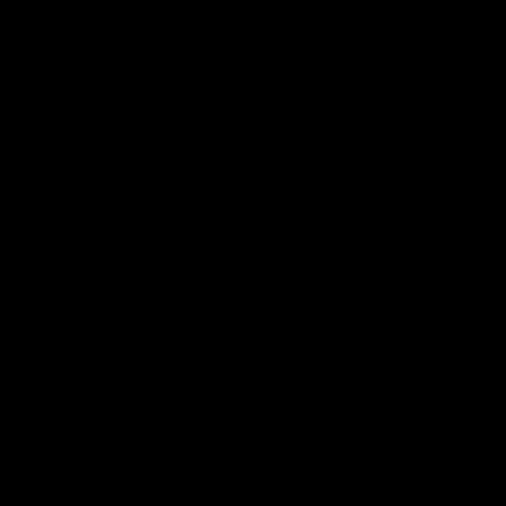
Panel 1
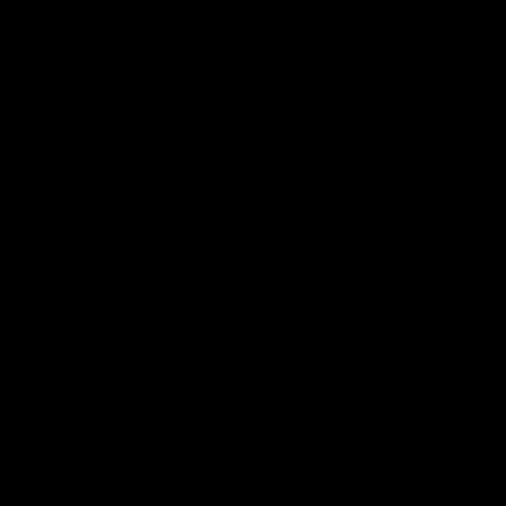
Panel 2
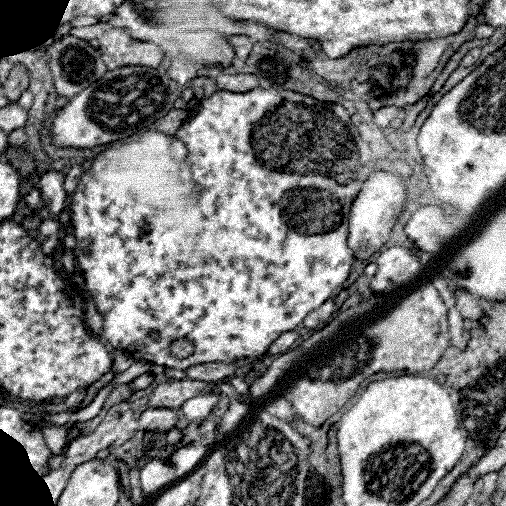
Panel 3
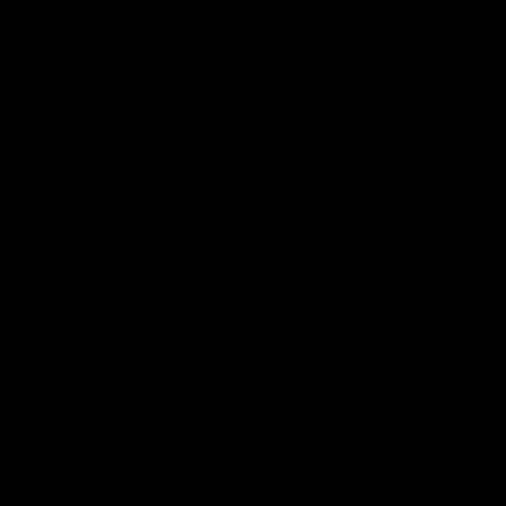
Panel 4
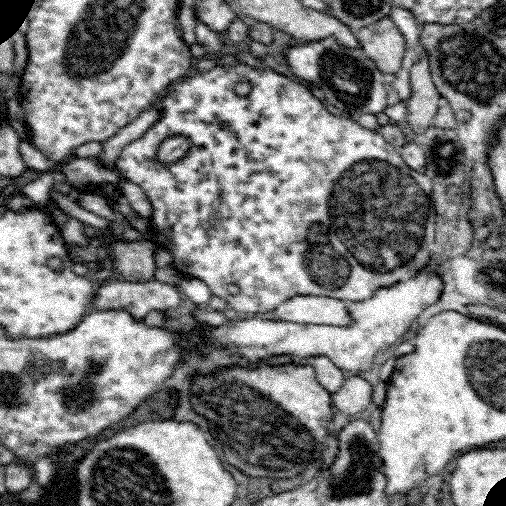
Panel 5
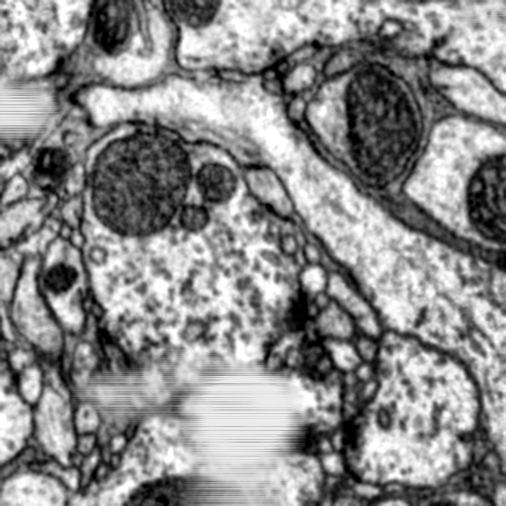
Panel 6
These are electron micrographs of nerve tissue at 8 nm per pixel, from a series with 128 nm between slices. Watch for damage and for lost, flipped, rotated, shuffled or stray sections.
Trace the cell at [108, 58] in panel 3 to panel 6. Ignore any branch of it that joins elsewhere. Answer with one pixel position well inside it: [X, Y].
[2, 273]

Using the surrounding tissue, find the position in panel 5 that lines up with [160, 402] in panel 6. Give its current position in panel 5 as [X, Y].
[195, 87]

